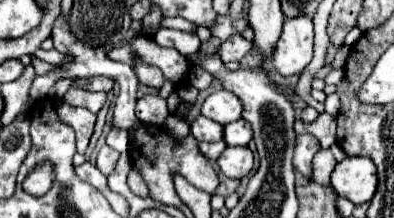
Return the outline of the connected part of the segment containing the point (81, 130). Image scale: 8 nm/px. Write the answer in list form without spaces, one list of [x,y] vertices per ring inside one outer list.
[[[57,102],[55,110],[57,110],[59,120],[63,120],[65,124],[69,124],[75,130],[75,134],[77,134],[77,152],[85,154],[89,138],[93,134],[95,114],[89,112],[87,108],[73,108],[65,102]]]

